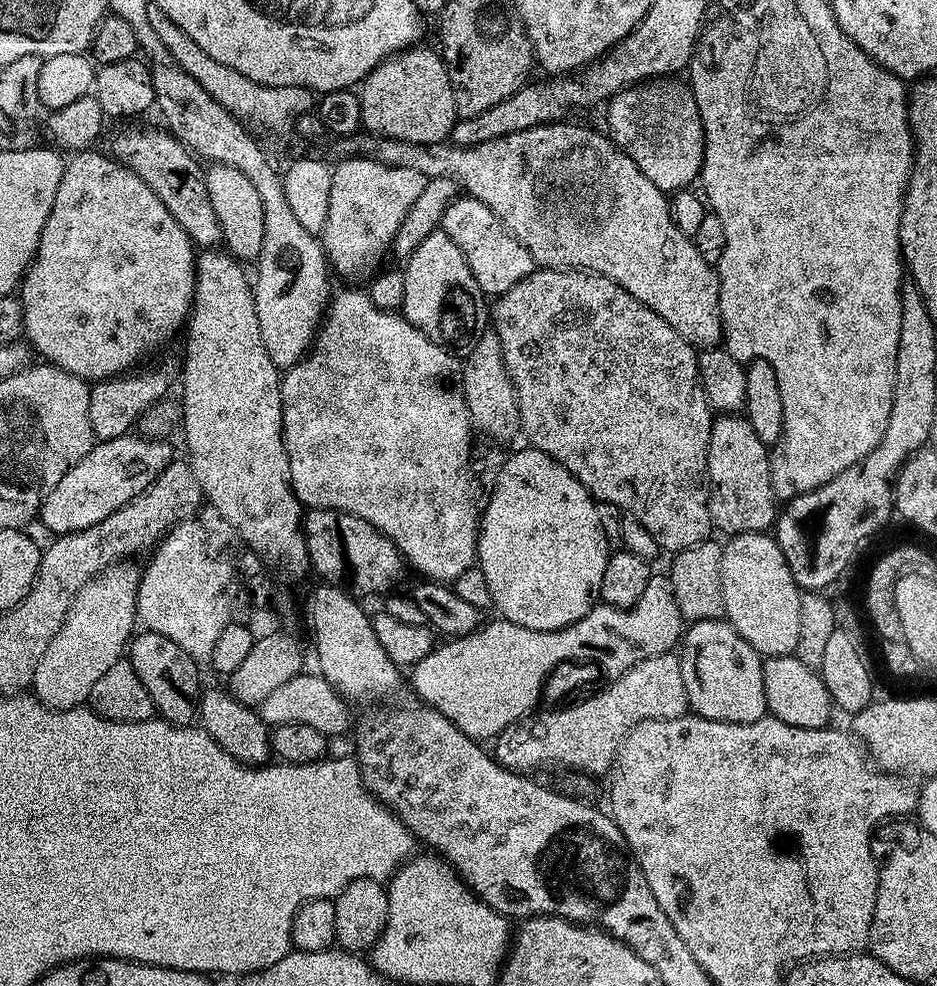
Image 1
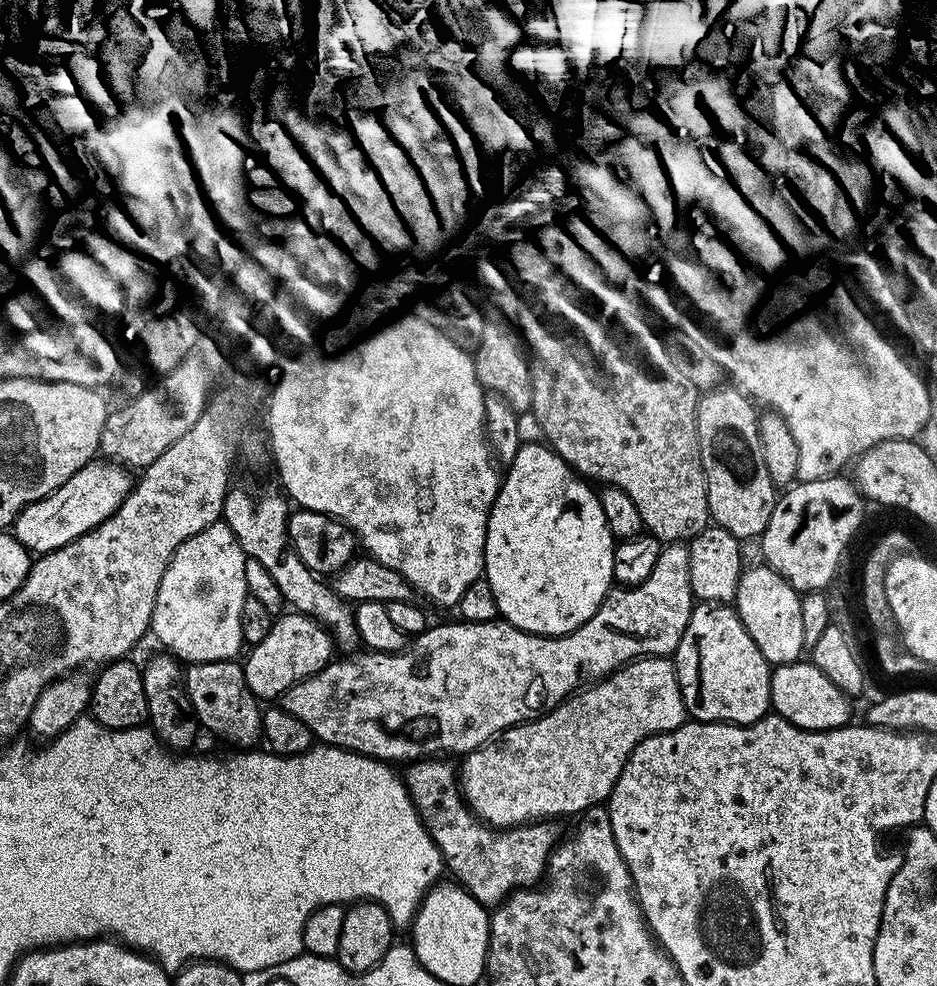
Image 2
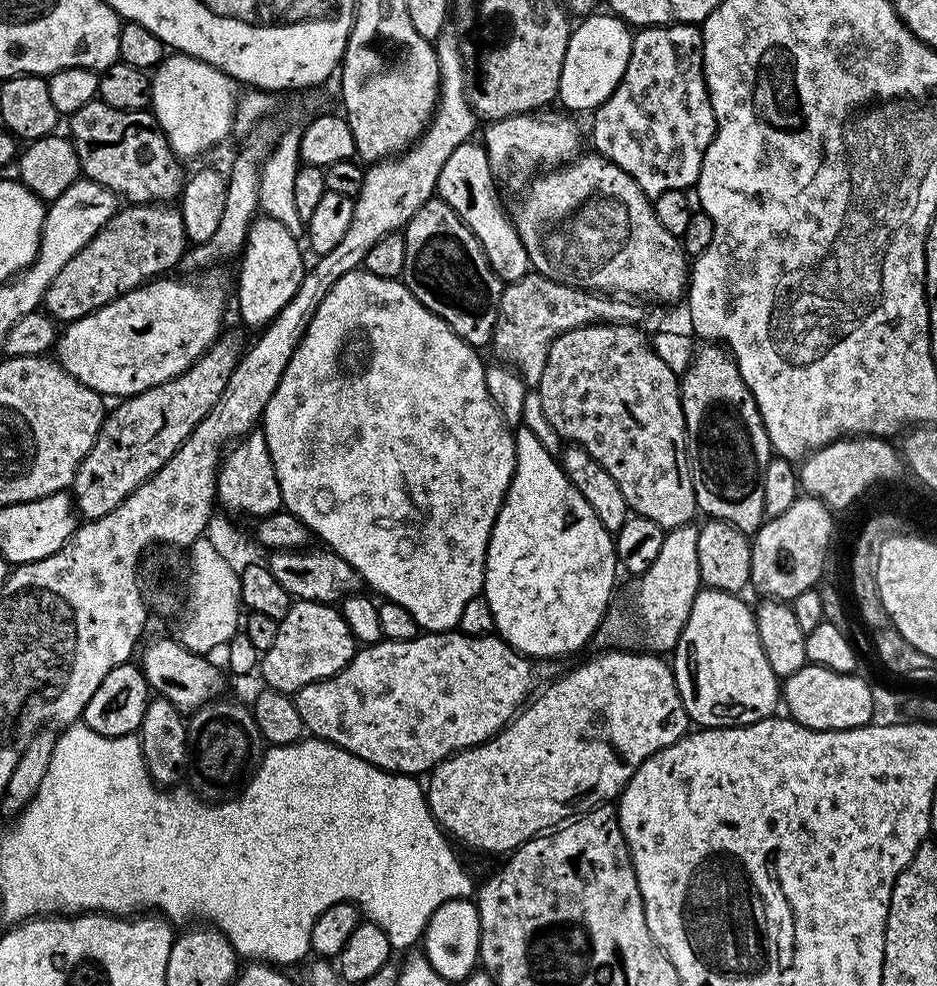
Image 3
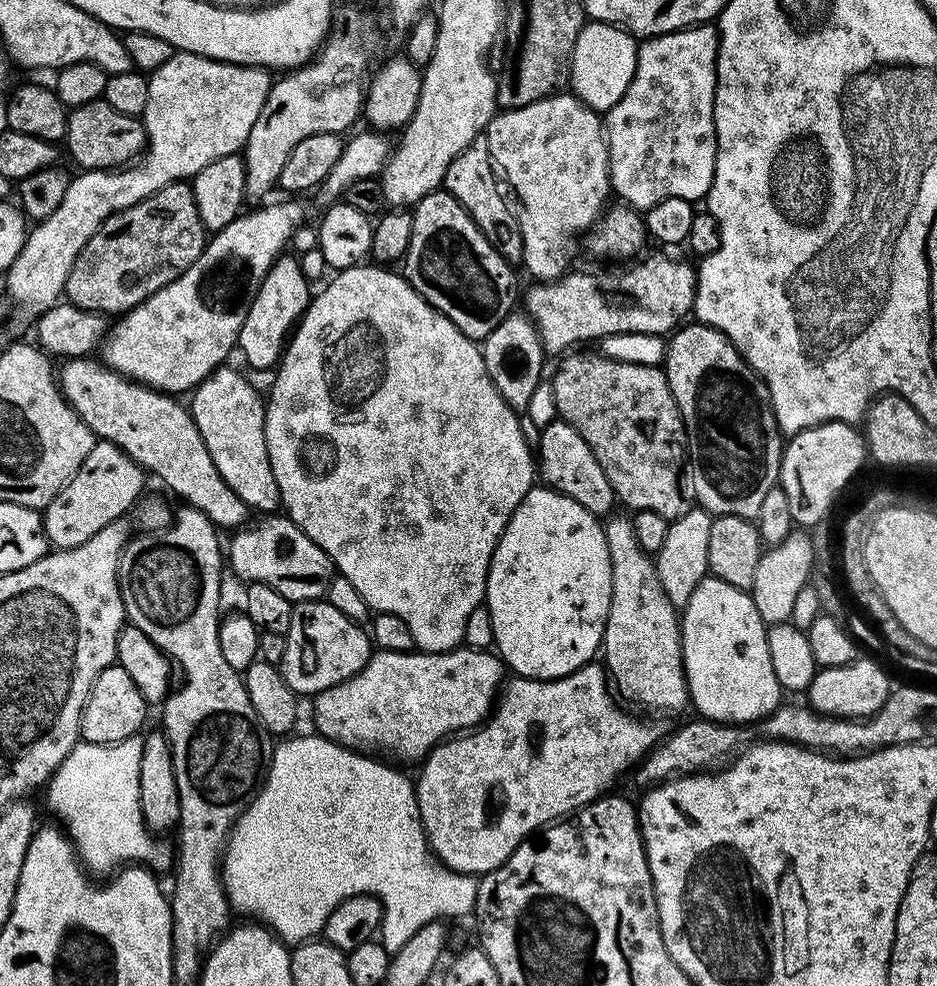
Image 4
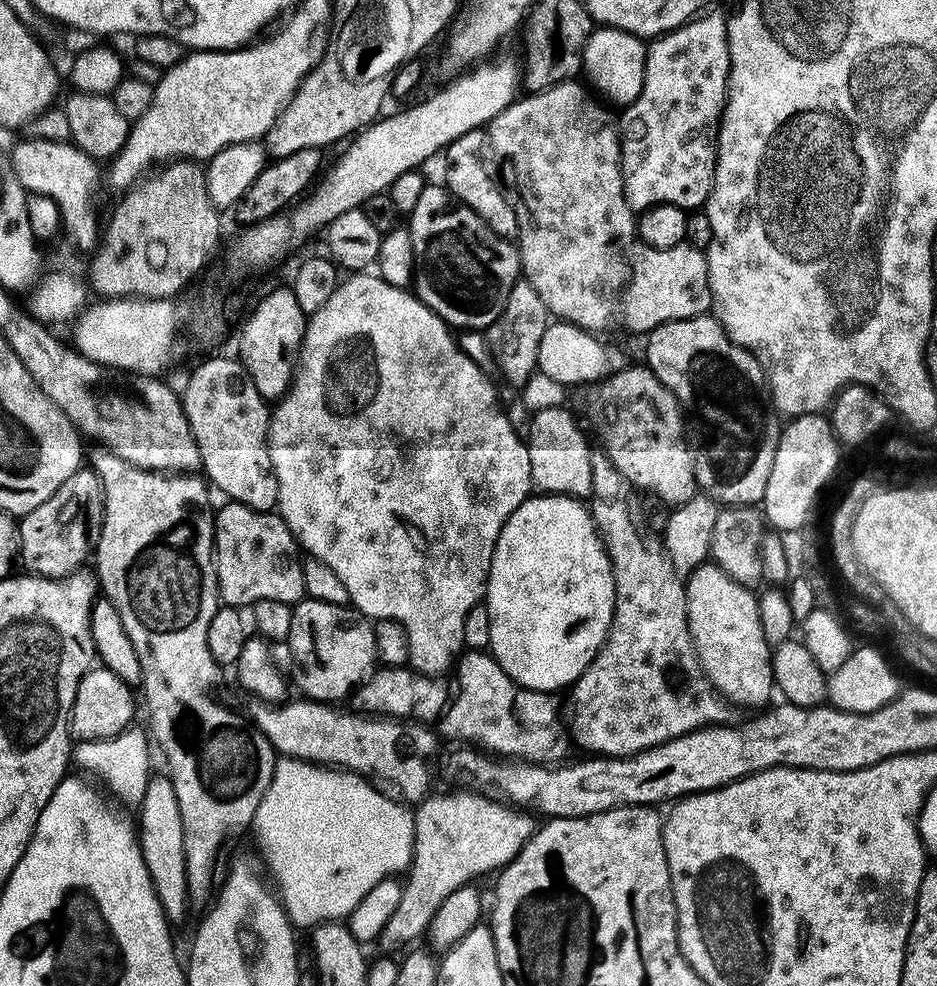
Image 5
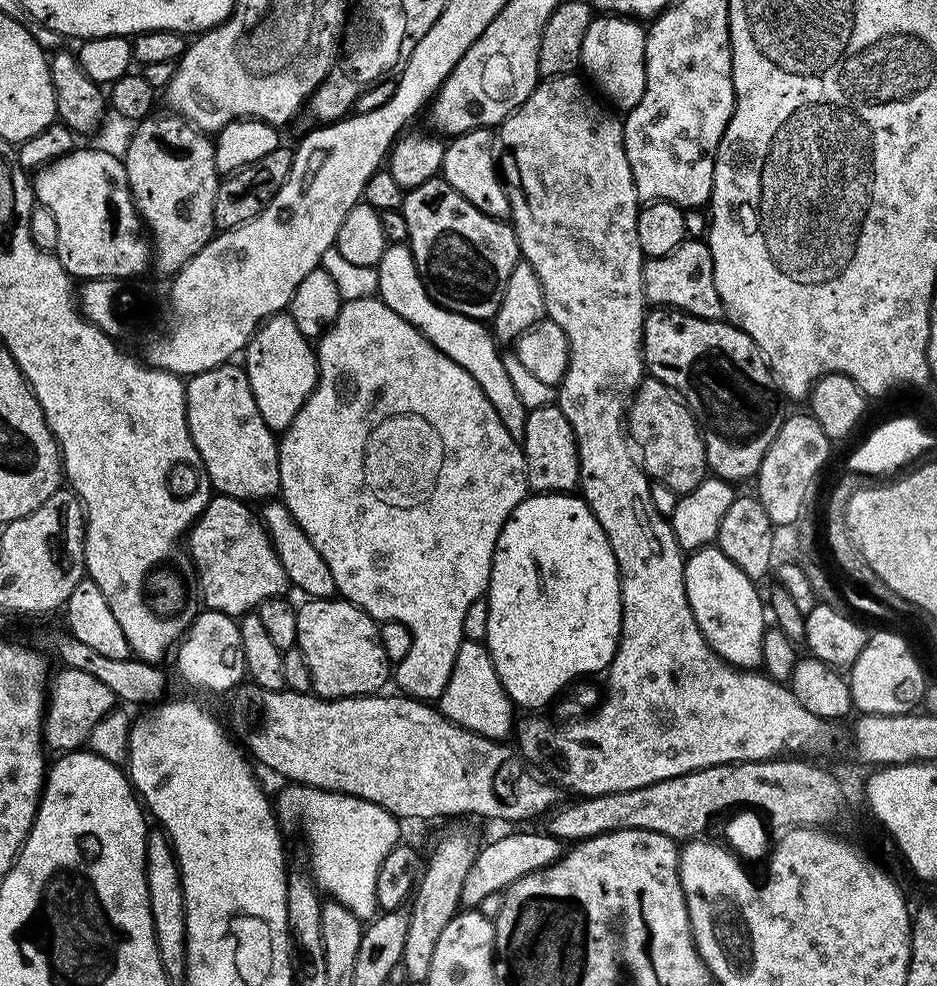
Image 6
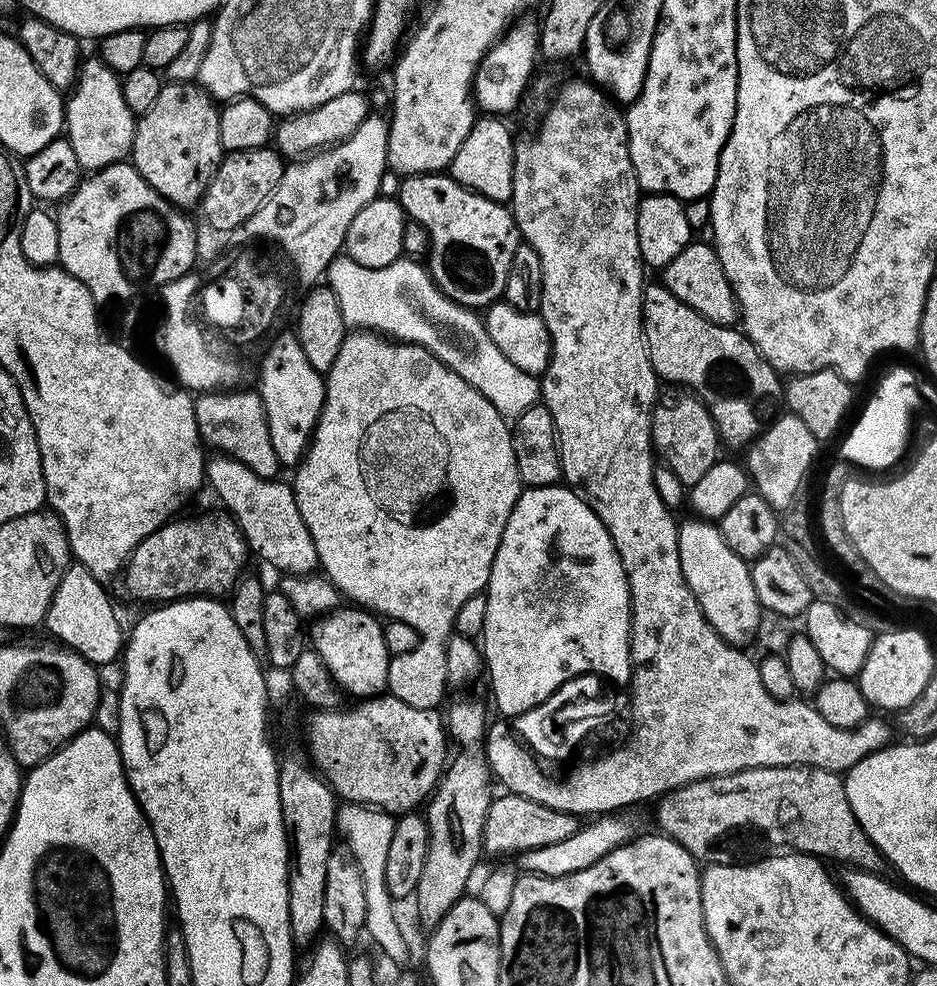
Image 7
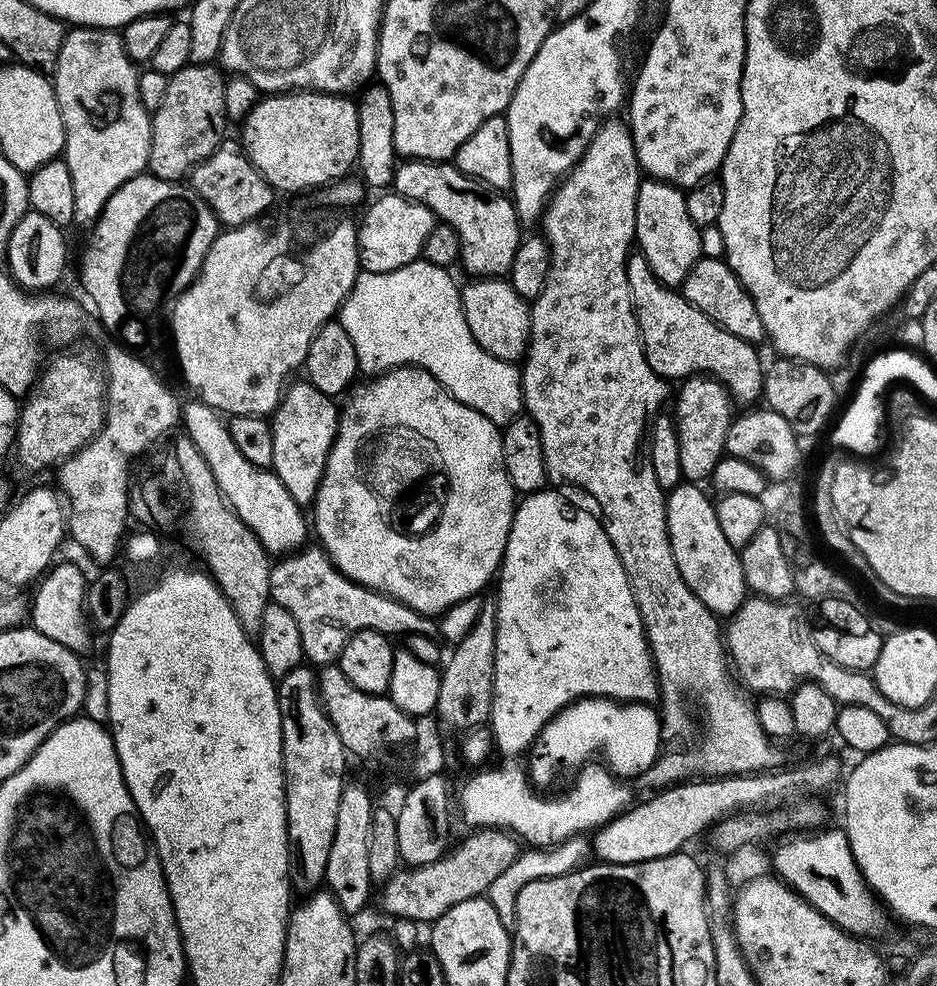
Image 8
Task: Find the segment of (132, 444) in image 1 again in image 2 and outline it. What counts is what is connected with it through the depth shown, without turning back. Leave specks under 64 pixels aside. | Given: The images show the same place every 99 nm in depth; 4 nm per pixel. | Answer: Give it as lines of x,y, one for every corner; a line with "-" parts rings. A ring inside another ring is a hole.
97,458
91,464
82,466
74,478
62,482
62,486
58,486
58,490
51,492
45,500
22,509
14,525
15,538
32,554
58,550
113,516
128,497
133,483
133,473
124,465

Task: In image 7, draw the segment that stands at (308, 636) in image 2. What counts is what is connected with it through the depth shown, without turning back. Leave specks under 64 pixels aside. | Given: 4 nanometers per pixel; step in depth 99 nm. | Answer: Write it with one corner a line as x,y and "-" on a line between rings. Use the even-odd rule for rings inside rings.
359,606
337,607
319,617
310,628
310,644
320,655
334,682
352,698
379,696
388,687
388,661
384,624
371,611

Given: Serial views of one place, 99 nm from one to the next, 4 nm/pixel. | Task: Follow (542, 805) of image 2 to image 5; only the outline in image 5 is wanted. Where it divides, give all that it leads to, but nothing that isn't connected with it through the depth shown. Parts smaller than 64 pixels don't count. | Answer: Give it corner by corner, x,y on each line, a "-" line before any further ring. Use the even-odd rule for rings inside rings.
484,650
465,651
459,657
459,668
460,685
454,688
454,695
438,724
438,732
443,739
445,736
448,740
469,740
472,743
469,745
485,753
495,754
500,758
519,758
525,762
545,766
565,759
564,751
570,748
570,744
565,737
565,741
560,737
562,712
560,716
560,708
556,705
557,697
553,693
530,690
523,688
521,684
515,684
506,674
506,670
498,666
496,659
-
467,790
468,792
440,792
435,796
435,794
429,794
424,797
423,800
419,801
415,805
414,815
412,821
414,822
414,830
416,831
416,839
412,845
412,862
410,867
407,869
406,877
403,881
404,889
402,890
402,902
398,902
398,910
394,910
394,915
390,917
390,922
386,922
386,926
380,934
380,939
378,941
379,947
382,946
384,950
392,950
388,948
396,948
399,944
404,944
407,940
416,940
425,935
428,931
428,923
434,918
435,912
438,910
439,906
442,904
443,900
450,897
450,894
454,893
460,887
464,885
471,885
476,882
479,876
484,876
487,872
495,873
497,870
504,867
504,865
510,863
516,853
522,850
522,846
526,843
529,836
532,835
534,831
534,823
532,824
533,817
529,815
527,811
517,810
491,796
483,795
475,790

